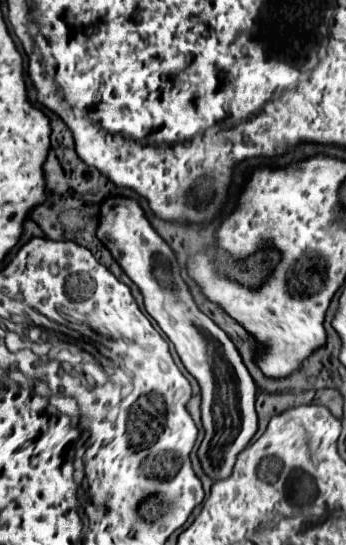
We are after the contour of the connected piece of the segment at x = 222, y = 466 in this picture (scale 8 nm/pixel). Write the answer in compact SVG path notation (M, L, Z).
M109 196L101 202L97 238L113 254L123 272L139 286L149 316L173 342L187 372L199 382L201 424L205 434L199 444L197 458L203 472L213 482L229 478L237 454L257 432L255 382L243 366L237 348L229 336L197 308L185 280L181 278L173 250L151 228L135 198Z

